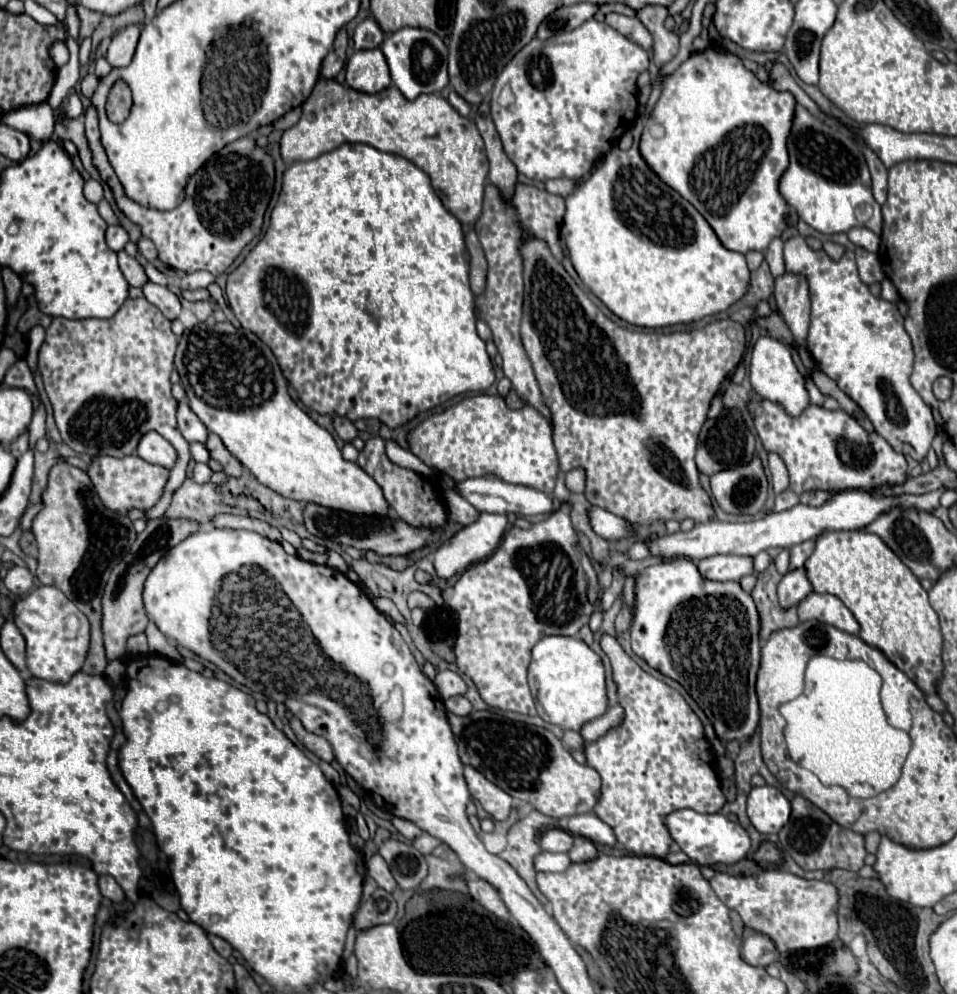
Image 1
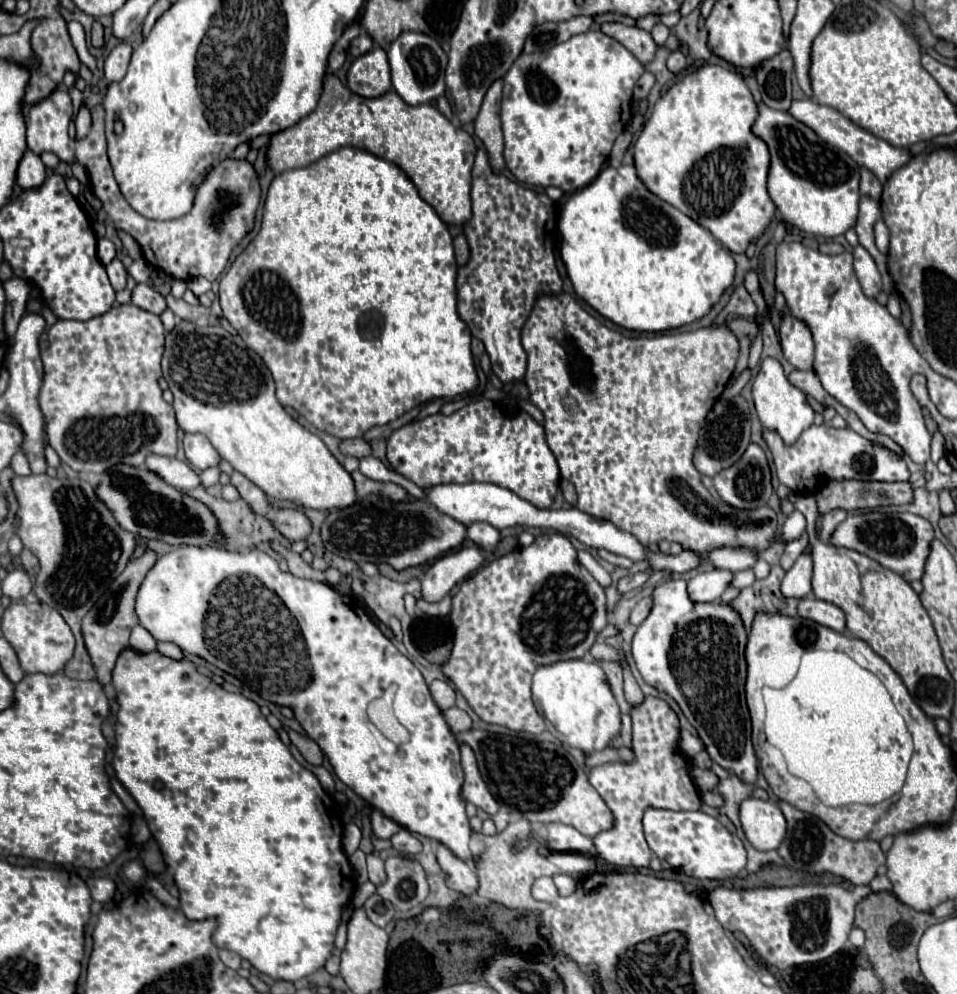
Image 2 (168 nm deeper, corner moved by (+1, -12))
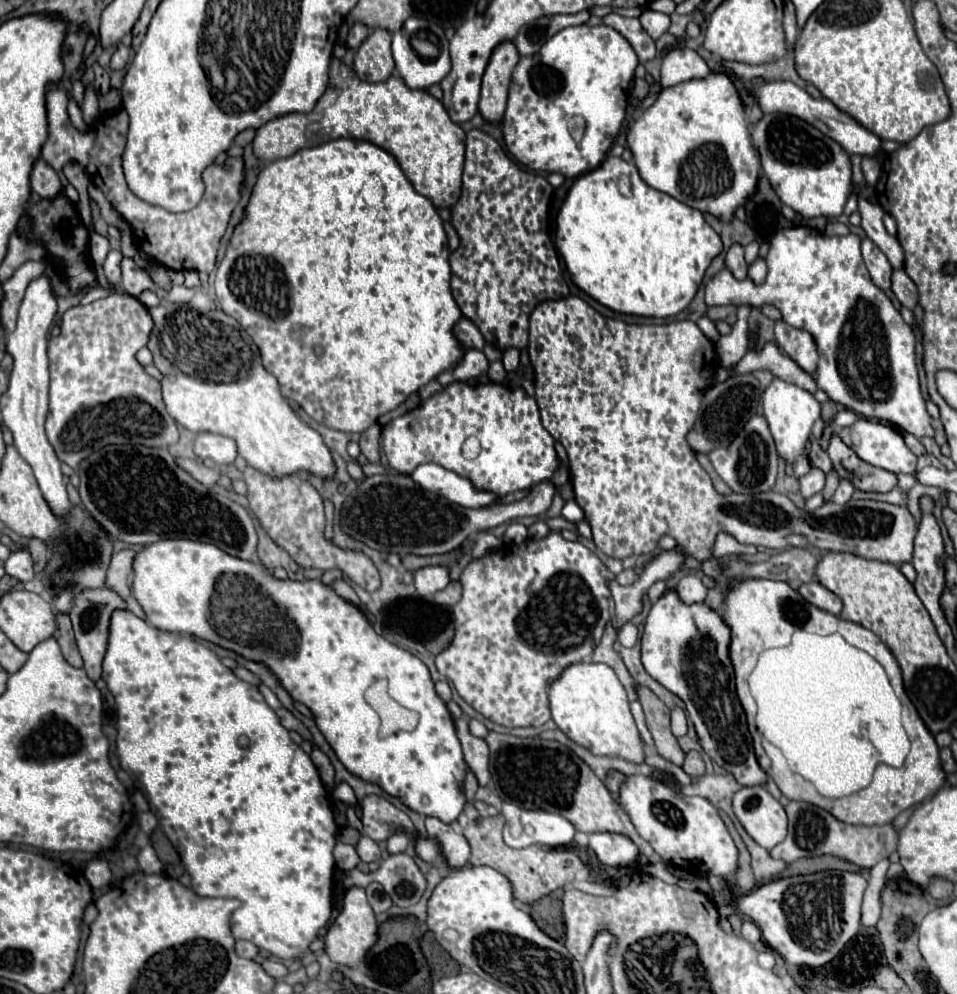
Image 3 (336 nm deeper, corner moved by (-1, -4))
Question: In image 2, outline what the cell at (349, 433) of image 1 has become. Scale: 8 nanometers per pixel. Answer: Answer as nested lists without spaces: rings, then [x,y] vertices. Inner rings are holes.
[[[351,438],[351,440],[343,440],[341,442],[341,452],[345,456],[355,456],[355,458],[363,458],[371,454],[371,446],[369,442],[365,442],[363,438]]]

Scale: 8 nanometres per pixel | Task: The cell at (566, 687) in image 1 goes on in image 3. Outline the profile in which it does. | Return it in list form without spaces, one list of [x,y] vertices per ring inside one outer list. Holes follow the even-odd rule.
[[[579,662],[563,670],[549,686],[553,722],[595,756],[617,756],[633,764],[645,762],[645,742],[639,736],[623,684],[607,664]]]

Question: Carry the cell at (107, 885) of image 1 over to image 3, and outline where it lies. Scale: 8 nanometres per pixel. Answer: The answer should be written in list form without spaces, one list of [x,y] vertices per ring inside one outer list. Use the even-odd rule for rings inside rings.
[[[89,860],[85,866],[85,878],[87,882],[97,890],[111,882],[111,870],[105,860]]]

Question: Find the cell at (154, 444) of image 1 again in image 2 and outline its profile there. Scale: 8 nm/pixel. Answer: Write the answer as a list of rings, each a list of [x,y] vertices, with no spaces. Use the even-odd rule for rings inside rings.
[[[149,454],[149,458],[145,460],[145,466],[147,470],[153,470],[153,474],[157,474],[159,478],[163,478],[165,482],[169,482],[179,490],[189,490],[199,486],[199,476],[185,462],[177,458]]]

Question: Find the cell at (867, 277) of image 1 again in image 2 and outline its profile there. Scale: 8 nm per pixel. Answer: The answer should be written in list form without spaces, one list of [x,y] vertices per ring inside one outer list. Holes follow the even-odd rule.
[[[857,246],[853,250],[853,266],[855,274],[859,278],[859,284],[863,288],[863,294],[869,298],[875,298],[881,292],[881,274],[869,256],[869,252],[863,246]]]

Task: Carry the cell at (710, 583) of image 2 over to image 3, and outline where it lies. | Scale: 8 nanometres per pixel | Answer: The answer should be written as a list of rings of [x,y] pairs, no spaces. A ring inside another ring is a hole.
[[[687,574],[683,576],[677,586],[675,586],[675,592],[679,594],[679,598],[687,604],[693,604],[693,602],[703,602],[705,596],[707,596],[707,588],[701,584],[701,580],[695,576],[695,574]]]

